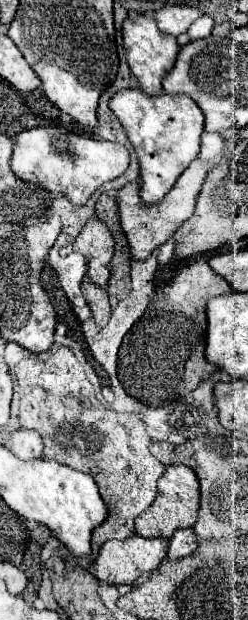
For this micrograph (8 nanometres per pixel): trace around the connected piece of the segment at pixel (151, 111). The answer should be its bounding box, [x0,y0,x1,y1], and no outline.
[109,88,203,204]

